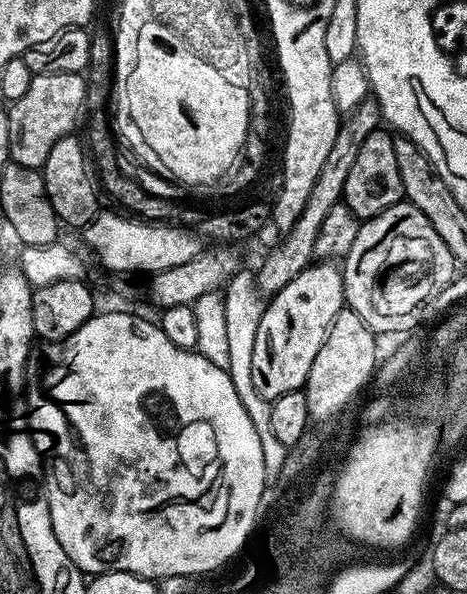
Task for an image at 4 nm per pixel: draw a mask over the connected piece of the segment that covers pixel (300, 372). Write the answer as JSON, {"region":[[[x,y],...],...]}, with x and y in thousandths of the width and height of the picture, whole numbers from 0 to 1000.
{"region":[[[681,439],[655,449],[634,466],[625,466],[625,473],[617,473],[617,480],[608,480],[608,487],[600,487],[600,493],[576,498],[565,527],[557,534],[557,554],[548,554],[548,581],[540,586],[540,648],[548,648],[548,662],[557,662],[570,672],[582,675],[619,658],[642,658],[653,653],[660,621],[668,621],[668,608],[677,608],[677,594],[685,594],[685,581],[694,581],[694,567],[702,561],[719,527],[734,524],[739,500],[732,458],[707,439]]]}

